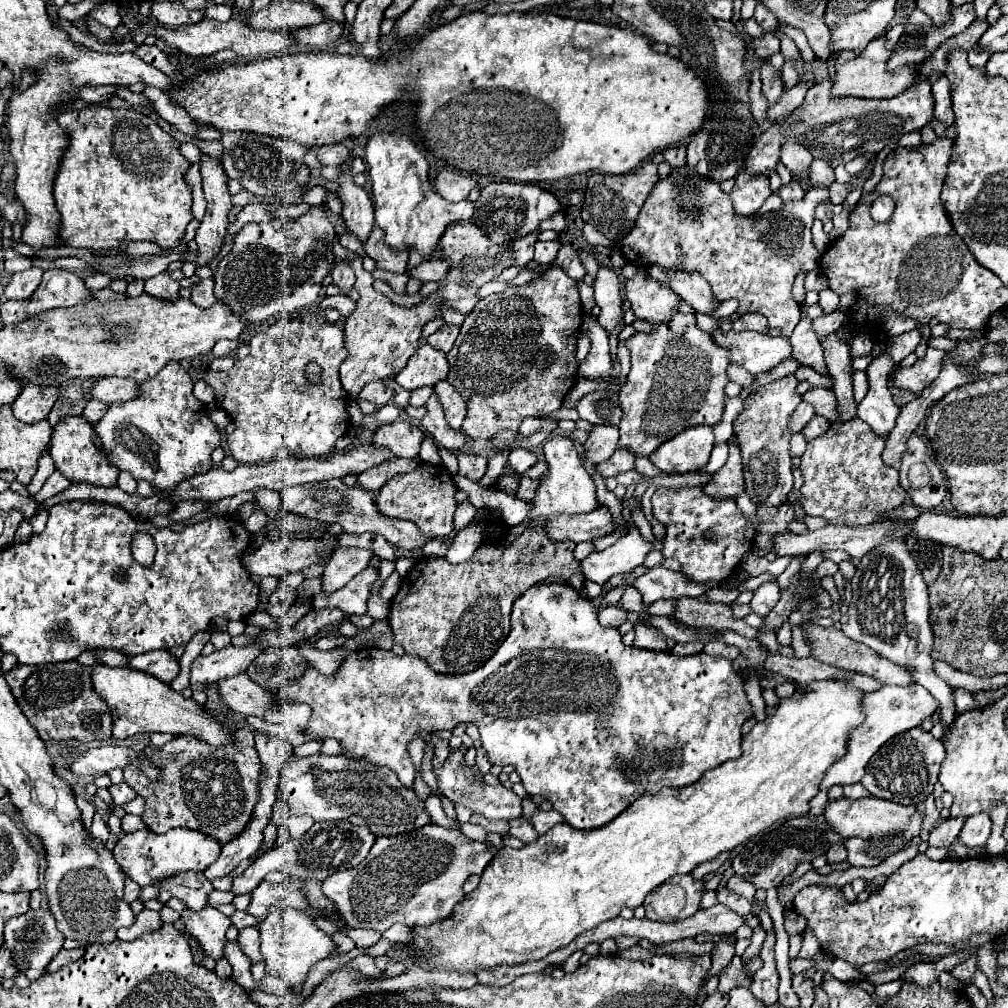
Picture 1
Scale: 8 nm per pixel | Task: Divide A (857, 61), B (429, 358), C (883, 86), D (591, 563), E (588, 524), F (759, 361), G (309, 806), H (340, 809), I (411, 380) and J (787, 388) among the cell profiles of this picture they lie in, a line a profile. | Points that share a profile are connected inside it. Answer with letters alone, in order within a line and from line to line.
A C
B I
D
E
F
G H
J

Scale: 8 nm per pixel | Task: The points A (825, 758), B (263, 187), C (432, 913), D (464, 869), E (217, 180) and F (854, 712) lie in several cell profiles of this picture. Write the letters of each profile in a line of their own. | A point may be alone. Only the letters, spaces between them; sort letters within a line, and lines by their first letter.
A F
B
C D
E

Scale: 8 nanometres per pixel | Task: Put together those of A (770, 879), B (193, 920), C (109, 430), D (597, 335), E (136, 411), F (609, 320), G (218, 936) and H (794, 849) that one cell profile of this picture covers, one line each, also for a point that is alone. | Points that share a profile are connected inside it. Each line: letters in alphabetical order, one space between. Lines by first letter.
A H
B G
C E
D
F

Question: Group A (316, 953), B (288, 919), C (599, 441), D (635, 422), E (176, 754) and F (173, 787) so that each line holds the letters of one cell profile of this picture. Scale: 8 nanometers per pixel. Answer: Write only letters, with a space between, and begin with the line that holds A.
A B
C
D
E F

